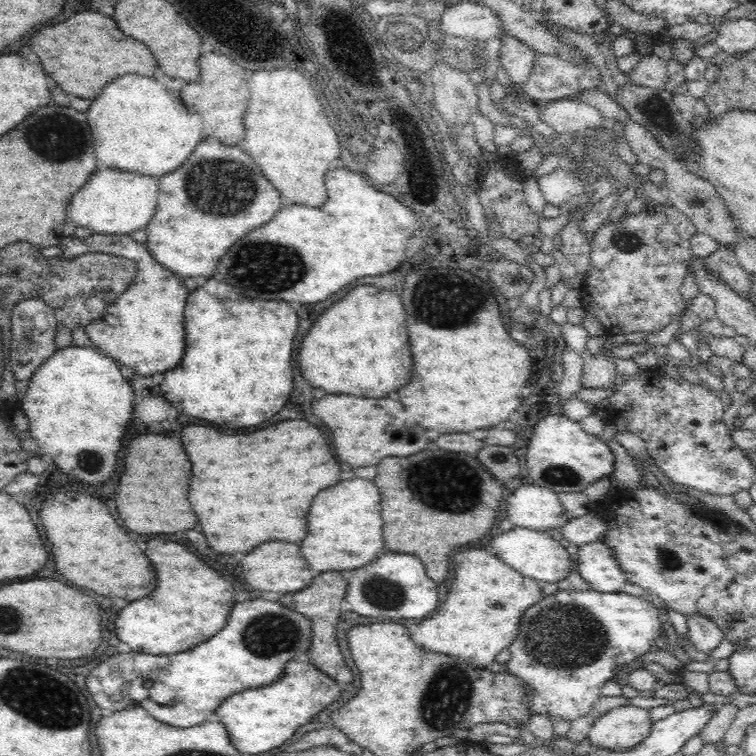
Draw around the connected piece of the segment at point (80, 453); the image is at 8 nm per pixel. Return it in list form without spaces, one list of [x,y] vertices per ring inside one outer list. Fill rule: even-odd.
[[[74,344],[58,348],[46,362],[32,374],[28,389],[21,400],[21,408],[29,420],[29,431],[38,450],[53,462],[64,474],[90,484],[100,486],[108,482],[118,464],[118,452],[122,450],[122,438],[132,420],[134,390],[120,374],[118,364],[104,356],[96,348],[79,347]]]

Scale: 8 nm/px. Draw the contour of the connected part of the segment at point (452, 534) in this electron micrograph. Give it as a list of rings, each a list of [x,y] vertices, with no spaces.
[[[431,447],[410,456],[388,456],[377,464],[377,472],[374,484],[380,488],[382,496],[381,520],[384,522],[386,550],[418,556],[428,572],[427,576],[436,582],[448,576],[448,560],[452,550],[482,538],[504,507],[504,486],[470,453],[446,452]]]

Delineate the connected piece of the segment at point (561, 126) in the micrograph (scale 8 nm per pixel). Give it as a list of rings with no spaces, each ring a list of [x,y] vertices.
[[[577,99],[554,100],[539,110],[538,118],[562,135],[583,135],[587,128],[604,127],[610,123],[601,112]]]

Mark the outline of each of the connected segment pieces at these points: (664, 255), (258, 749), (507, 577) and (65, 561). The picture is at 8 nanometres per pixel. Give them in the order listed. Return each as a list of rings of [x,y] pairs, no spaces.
[[[661,203],[649,209],[622,215],[622,220],[602,223],[592,234],[590,268],[580,286],[581,304],[602,324],[608,336],[632,332],[662,332],[669,322],[686,312],[687,302],[681,295],[681,286],[688,272],[688,264],[694,260],[690,238],[696,234],[694,223],[674,206]]]
[[[290,660],[286,662],[284,676],[280,676],[276,682],[244,690],[242,694],[232,694],[216,708],[216,714],[228,728],[232,744],[240,752],[262,754],[283,745],[300,726],[310,722],[340,694],[335,680],[312,663]]]
[[[480,548],[458,552],[454,562],[456,580],[450,588],[448,600],[432,618],[426,618],[414,626],[410,634],[412,640],[424,650],[458,656],[474,668],[485,669],[496,660],[501,650],[509,649],[512,640],[516,639],[522,614],[532,604],[542,600],[542,584],[518,574],[495,554],[488,554]]]
[[[60,492],[60,494],[56,494],[44,502],[44,506],[40,510],[40,520],[44,526],[46,538],[50,542],[50,552],[56,560],[56,568],[72,584],[90,588],[102,596],[108,596],[108,598],[118,596],[118,598],[126,598],[130,602],[138,600],[142,596],[148,596],[156,588],[156,586],[132,586],[132,584],[146,584],[146,582],[156,584],[156,572],[154,572],[152,564],[148,562],[148,558],[142,554],[142,550],[116,524],[116,520],[112,518],[108,508],[100,500],[96,500],[92,496],[84,496],[84,494]]]

